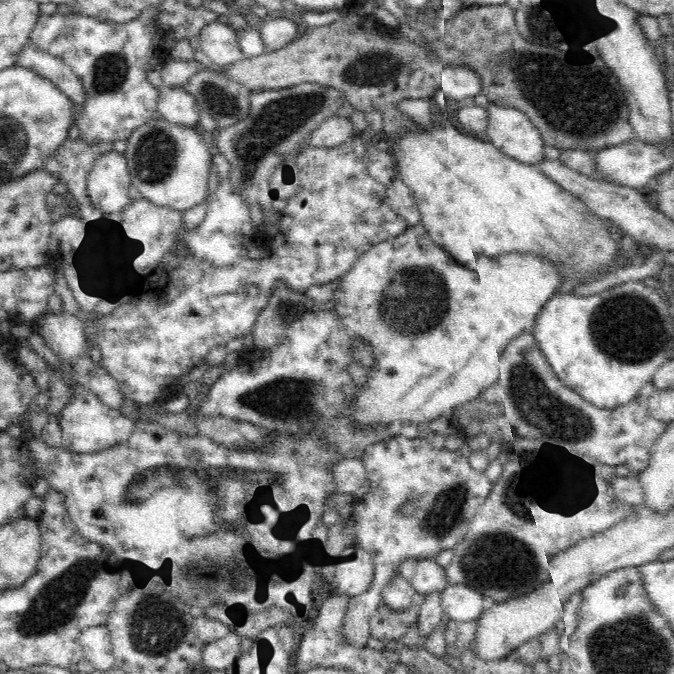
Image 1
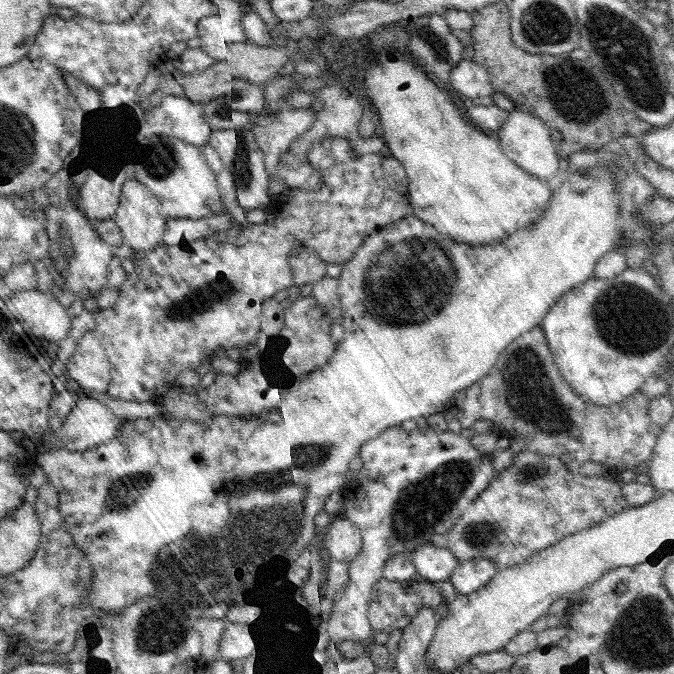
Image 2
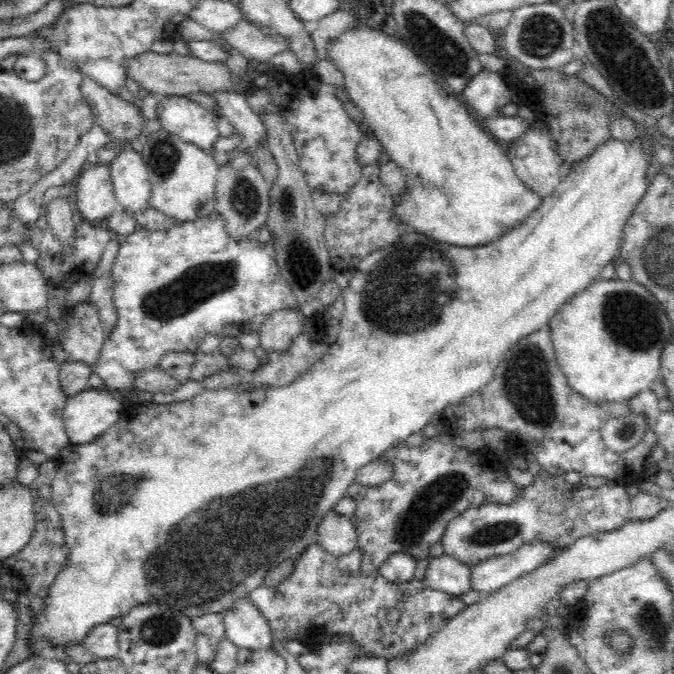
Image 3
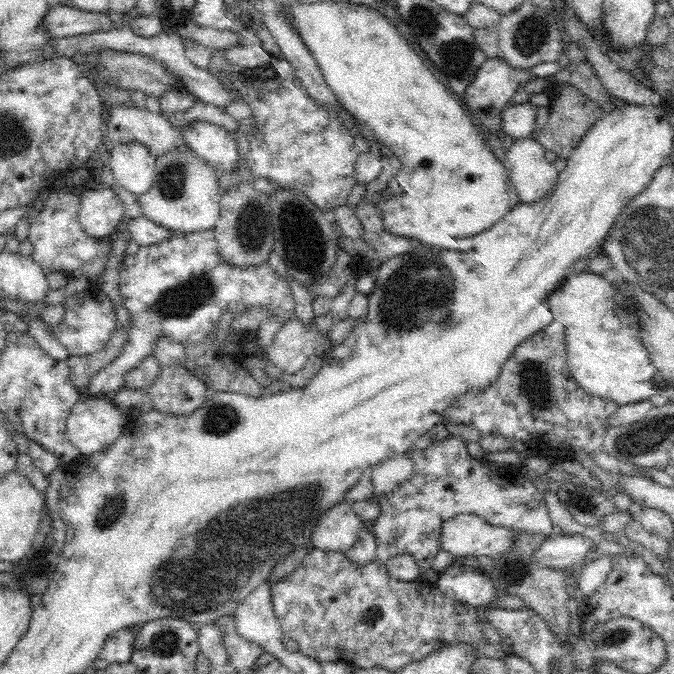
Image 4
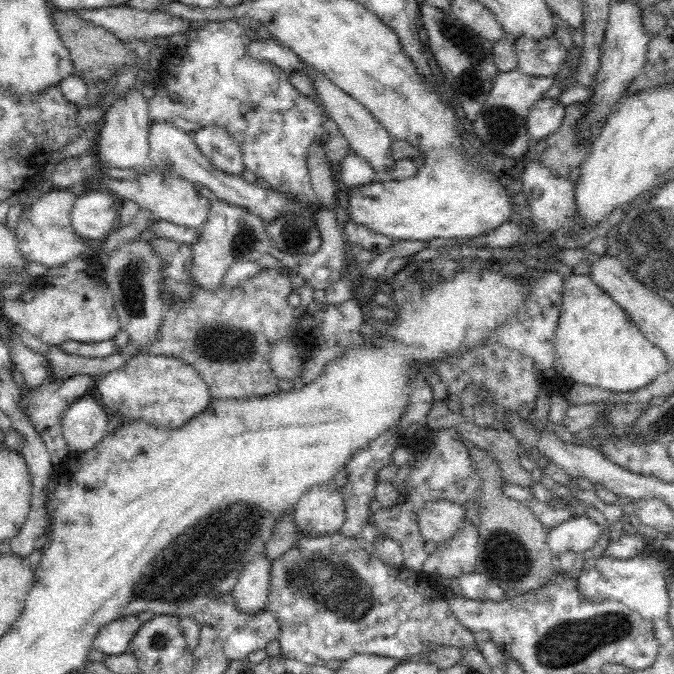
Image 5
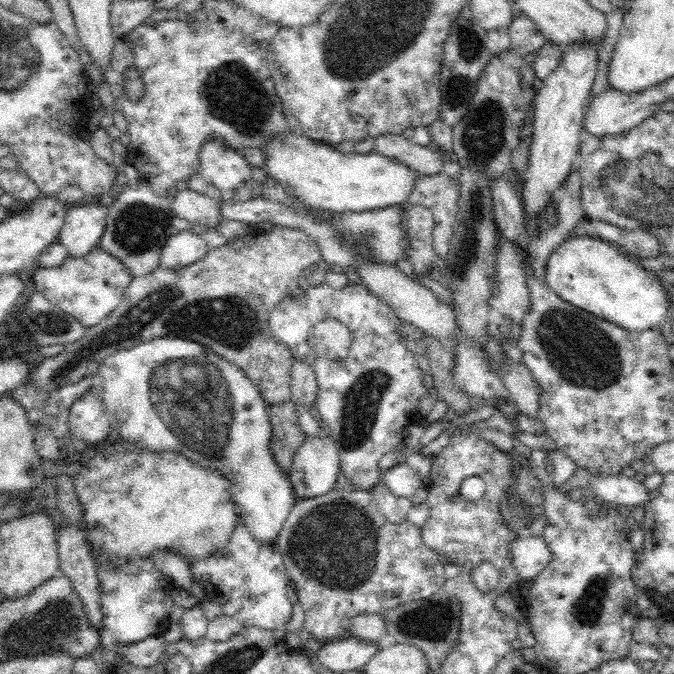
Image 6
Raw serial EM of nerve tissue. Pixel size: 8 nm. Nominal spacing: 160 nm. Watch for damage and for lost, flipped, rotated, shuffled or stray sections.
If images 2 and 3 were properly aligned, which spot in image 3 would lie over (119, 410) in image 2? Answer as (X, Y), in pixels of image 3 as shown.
(117, 401)

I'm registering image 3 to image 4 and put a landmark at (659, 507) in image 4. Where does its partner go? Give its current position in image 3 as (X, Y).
(651, 501)

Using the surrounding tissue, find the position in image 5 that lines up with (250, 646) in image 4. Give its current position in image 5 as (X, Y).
(242, 640)

